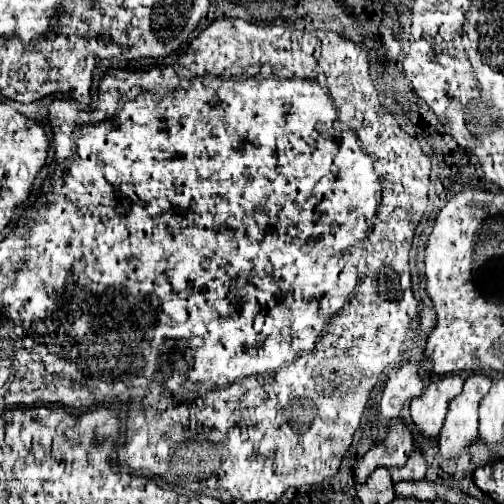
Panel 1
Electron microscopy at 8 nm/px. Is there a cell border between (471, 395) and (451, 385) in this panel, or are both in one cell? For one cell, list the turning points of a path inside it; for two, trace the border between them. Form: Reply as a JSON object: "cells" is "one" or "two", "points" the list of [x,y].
{"cells":"two","points":[[438,439],[448,413],[449,403],[458,394],[462,393],[465,376]]}

